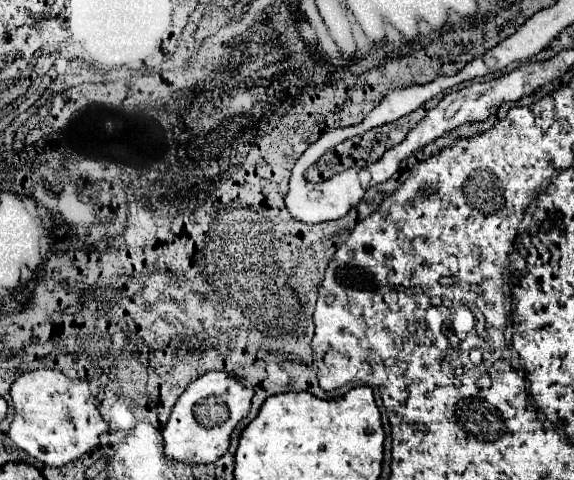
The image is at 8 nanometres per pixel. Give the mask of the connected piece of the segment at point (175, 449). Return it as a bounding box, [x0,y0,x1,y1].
[162,371,254,463]

